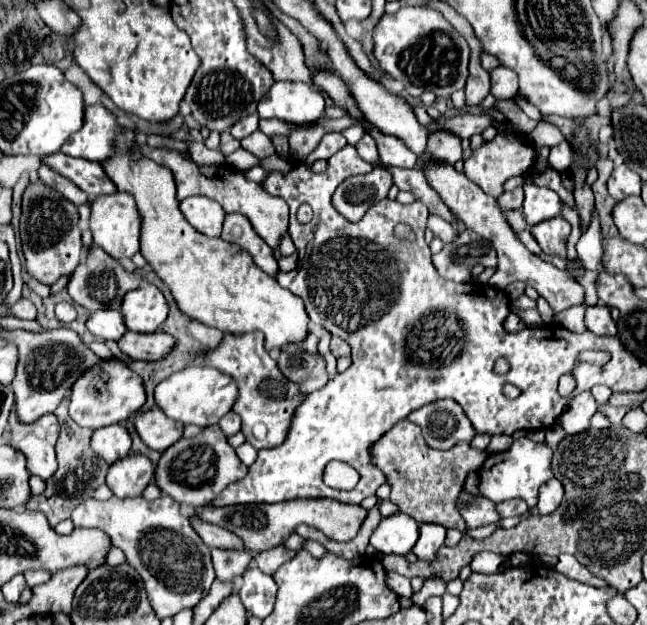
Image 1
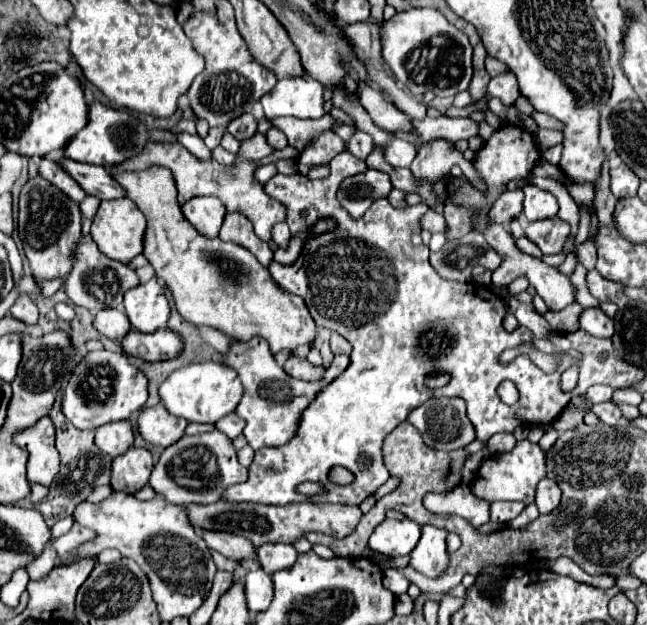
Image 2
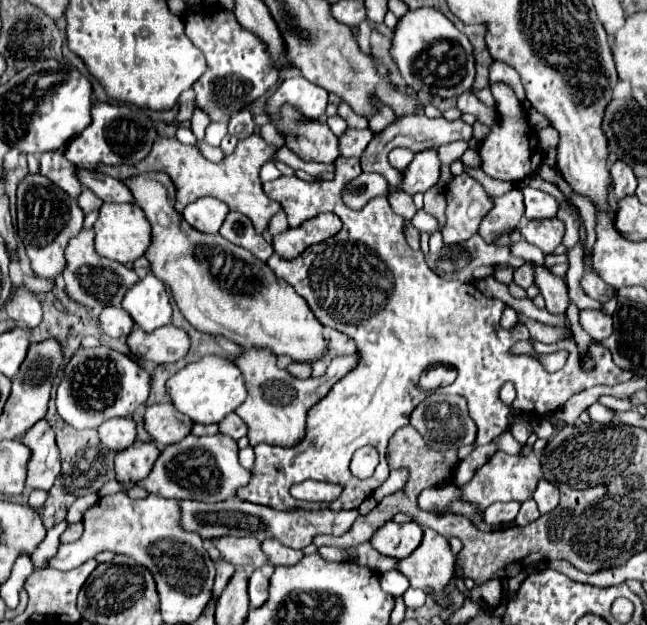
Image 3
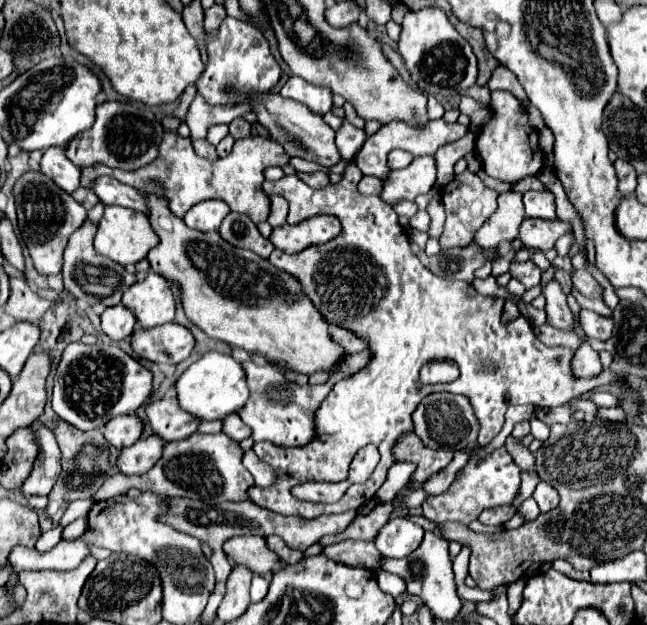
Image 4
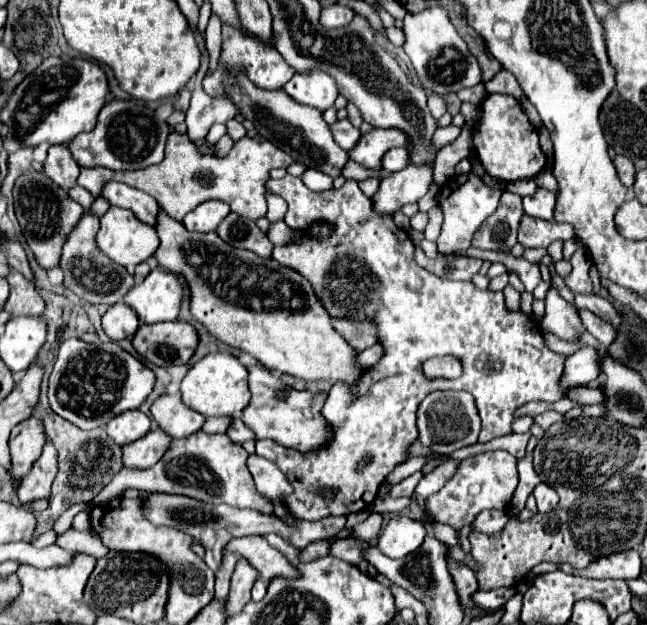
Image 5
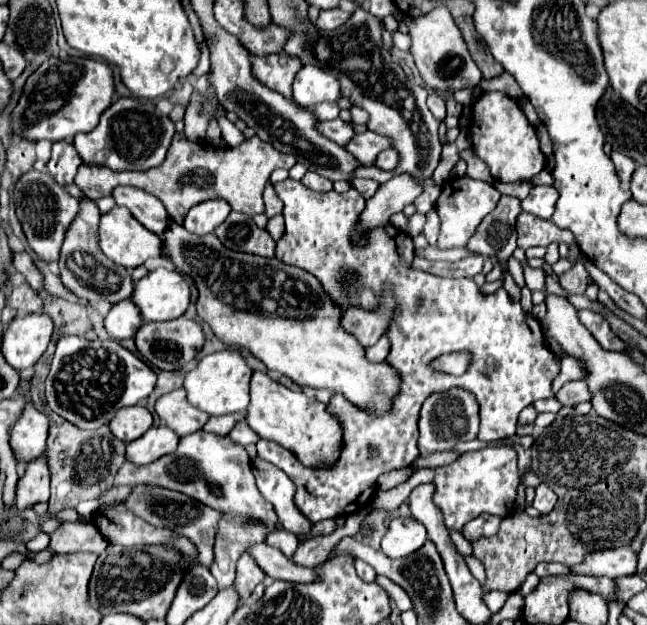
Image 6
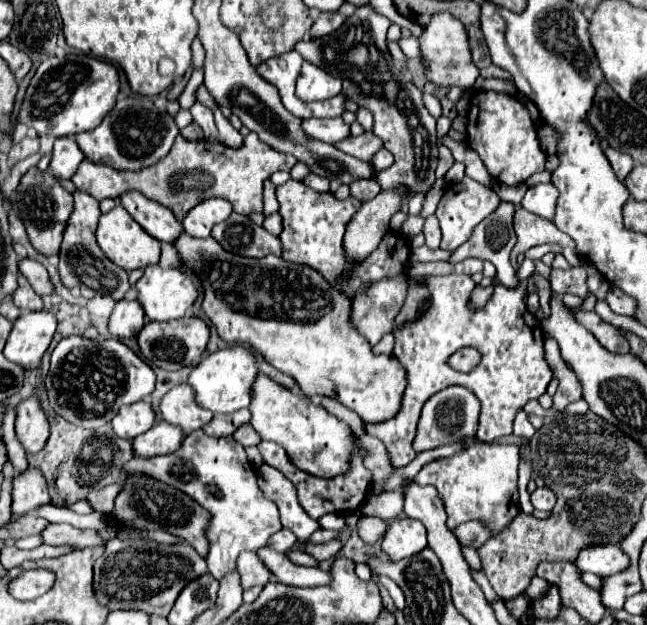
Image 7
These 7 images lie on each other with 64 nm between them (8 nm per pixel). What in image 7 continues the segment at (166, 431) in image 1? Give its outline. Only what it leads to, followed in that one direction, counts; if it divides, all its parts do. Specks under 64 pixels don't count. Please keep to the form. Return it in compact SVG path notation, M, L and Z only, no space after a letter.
M186 382L174 386L162 398L160 412L168 424L178 426L180 430L184 430L184 434L190 434L212 420L212 412L196 406L196 402L192 400L192 388L188 388Z

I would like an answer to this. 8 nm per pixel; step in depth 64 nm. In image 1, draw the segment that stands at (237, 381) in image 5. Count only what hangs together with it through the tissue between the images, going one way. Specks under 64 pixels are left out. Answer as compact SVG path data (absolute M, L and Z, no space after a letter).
M188 366L184 370L178 370L166 380L162 380L154 390L154 400L168 418L182 424L196 424L202 428L216 424L226 412L230 412L236 396L238 388L234 380L208 366Z

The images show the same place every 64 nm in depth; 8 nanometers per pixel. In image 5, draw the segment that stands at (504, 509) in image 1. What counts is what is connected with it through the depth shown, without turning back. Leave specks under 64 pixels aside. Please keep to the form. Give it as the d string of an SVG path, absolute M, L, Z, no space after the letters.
M484 510L474 520L474 530L484 534L496 534L504 528L504 524L510 520L510 514L506 510Z

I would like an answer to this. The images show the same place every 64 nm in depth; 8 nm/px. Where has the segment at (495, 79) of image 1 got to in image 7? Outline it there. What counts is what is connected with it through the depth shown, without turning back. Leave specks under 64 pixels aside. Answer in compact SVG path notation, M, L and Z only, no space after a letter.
M482 90L472 96L468 112L468 146L478 152L490 176L508 186L526 182L534 172L544 170L546 154L540 148L528 110L504 92Z

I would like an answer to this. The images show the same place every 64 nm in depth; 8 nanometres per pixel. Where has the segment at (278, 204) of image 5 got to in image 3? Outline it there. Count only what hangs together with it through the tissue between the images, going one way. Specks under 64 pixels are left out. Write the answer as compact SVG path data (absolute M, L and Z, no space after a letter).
M280 212L280 214L276 214L276 216L270 220L268 232L270 232L272 236L278 236L278 234L282 234L282 232L286 232L286 230L288 230L288 224L286 224L286 216L284 216L284 212Z

